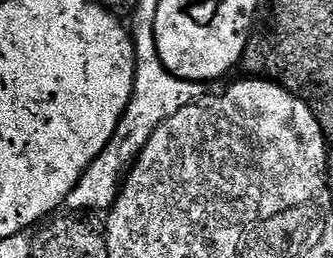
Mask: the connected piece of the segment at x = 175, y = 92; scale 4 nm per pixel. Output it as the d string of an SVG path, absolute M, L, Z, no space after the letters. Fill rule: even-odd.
M140 65L138 67L135 97L128 104L123 119L119 121L119 131L115 133L113 140L109 140L109 144L103 149L101 156L97 156L97 160L93 160L93 164L89 164L89 168L81 176L81 180L75 185L71 195L67 197L65 206L66 209L71 209L68 211L110 211L119 196L125 175L147 146L148 140L158 126L172 118L177 112L181 112L181 108L185 108L190 102L208 97L208 87L202 82L188 82L171 76L166 79L168 81L166 86L162 82L162 78L165 78L164 71L158 65L155 66Z

